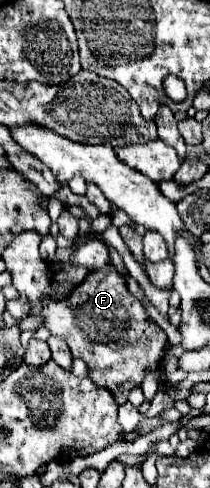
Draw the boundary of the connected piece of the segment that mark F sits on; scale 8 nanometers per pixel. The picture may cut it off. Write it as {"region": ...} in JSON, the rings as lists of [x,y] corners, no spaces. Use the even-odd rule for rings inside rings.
{"region":[[[51,263],[39,267],[27,275],[27,297],[33,303],[33,315],[45,317],[45,327],[51,335],[63,337],[73,353],[85,361],[89,369],[89,379],[101,389],[111,389],[117,405],[127,403],[131,389],[141,387],[145,371],[159,369],[165,357],[167,335],[163,329],[147,317],[139,299],[135,299],[123,281],[123,277],[113,267],[103,267],[93,271],[65,301],[43,301],[41,293],[49,289],[53,281]]]}

